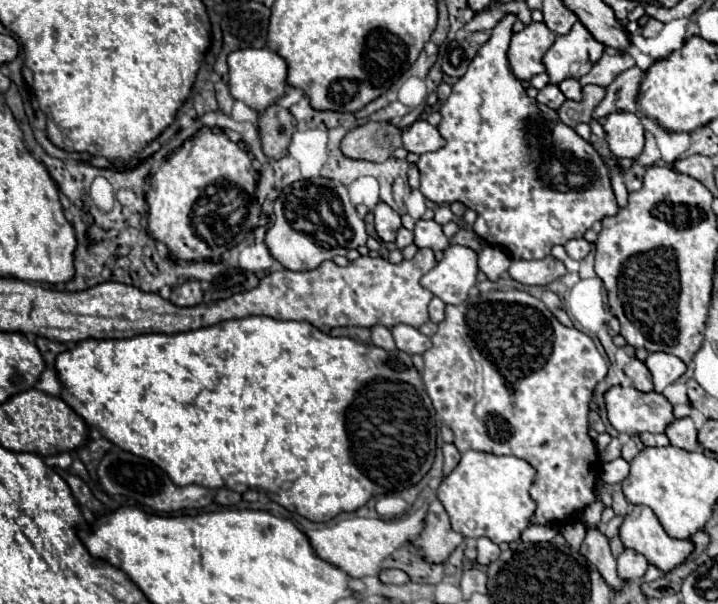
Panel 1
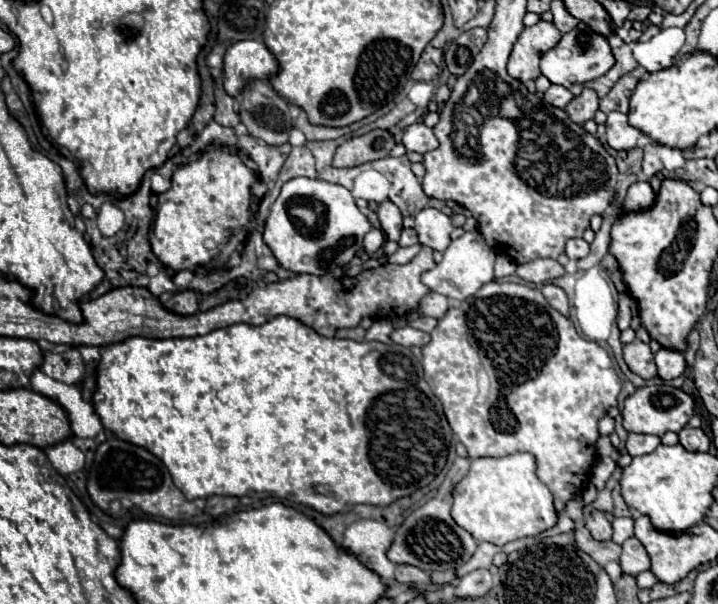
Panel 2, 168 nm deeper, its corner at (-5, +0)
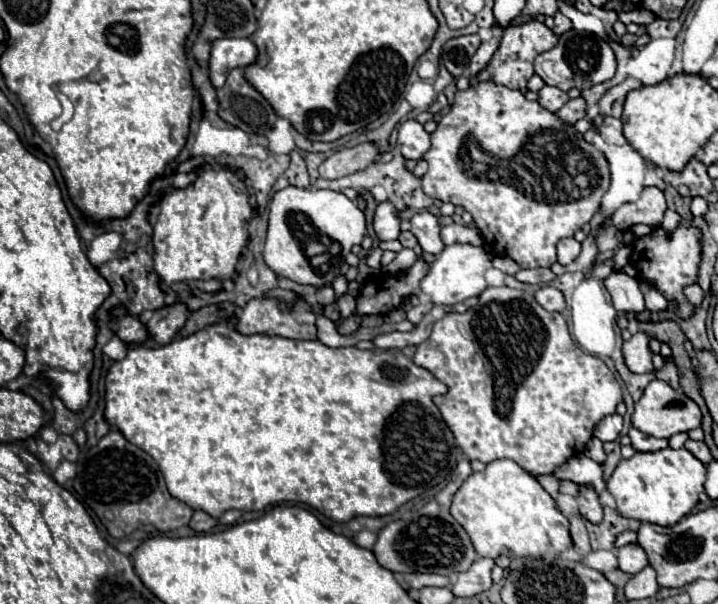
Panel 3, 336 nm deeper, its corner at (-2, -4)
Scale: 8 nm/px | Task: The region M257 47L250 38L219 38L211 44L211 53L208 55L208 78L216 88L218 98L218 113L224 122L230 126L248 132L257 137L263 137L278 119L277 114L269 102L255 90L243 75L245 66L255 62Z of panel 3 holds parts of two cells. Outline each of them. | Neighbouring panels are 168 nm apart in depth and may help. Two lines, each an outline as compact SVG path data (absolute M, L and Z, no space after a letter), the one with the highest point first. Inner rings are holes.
M219 38L211 44L208 55L208 78L213 87L223 87L227 73L255 62L257 47L250 38Z
M243 69L227 73L223 87L216 89L218 113L230 126L263 137L278 119L269 102L255 90L243 75Z

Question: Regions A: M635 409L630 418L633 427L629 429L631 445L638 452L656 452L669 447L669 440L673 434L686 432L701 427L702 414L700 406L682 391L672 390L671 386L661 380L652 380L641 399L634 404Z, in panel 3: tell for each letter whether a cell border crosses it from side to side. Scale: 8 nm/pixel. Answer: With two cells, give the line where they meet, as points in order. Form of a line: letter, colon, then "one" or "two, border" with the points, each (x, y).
A: two, border (633, 427), (637, 427), (656, 437), (665, 437), (667, 439)

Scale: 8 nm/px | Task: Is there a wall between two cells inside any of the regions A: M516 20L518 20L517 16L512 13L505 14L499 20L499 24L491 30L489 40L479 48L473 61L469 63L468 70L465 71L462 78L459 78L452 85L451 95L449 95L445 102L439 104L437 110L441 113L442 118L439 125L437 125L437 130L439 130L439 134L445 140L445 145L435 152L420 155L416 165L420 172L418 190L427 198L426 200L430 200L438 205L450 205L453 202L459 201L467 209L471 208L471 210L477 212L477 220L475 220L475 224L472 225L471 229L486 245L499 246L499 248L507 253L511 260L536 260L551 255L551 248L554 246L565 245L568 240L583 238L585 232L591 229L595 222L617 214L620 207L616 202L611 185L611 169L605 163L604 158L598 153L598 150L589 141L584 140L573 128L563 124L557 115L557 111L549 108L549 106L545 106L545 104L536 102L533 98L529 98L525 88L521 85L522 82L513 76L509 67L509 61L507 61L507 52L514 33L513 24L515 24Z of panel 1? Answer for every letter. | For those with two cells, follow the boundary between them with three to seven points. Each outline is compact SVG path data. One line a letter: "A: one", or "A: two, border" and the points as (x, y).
A: one

